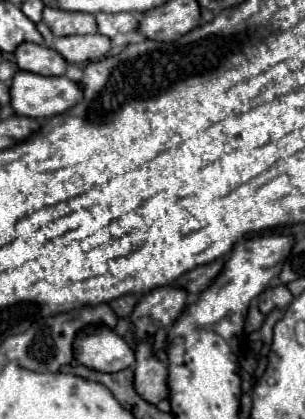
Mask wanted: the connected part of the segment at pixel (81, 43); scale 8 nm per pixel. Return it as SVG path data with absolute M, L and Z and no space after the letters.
M95 33L95 35L69 35L55 39L55 51L63 55L67 63L85 63L85 61L99 61L111 49L109 37Z

